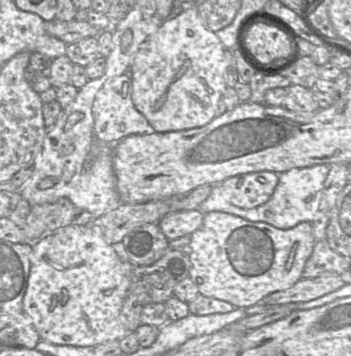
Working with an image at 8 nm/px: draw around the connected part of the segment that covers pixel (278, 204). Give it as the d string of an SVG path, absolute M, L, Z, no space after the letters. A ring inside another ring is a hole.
M330 165L291 169L279 174L278 184L271 198L258 207L242 209L234 206L220 185L215 185L206 200L198 207L204 214L218 211L241 217L252 222L264 222L278 229L290 229L302 222L310 222L318 209L321 190L329 172Z

